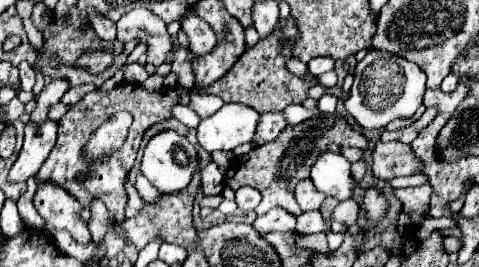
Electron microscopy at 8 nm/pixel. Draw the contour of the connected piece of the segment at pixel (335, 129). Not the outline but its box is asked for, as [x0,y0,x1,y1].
[226,116,366,216]

